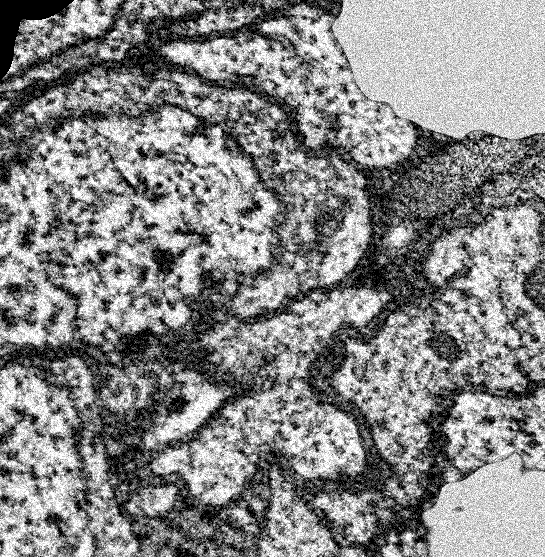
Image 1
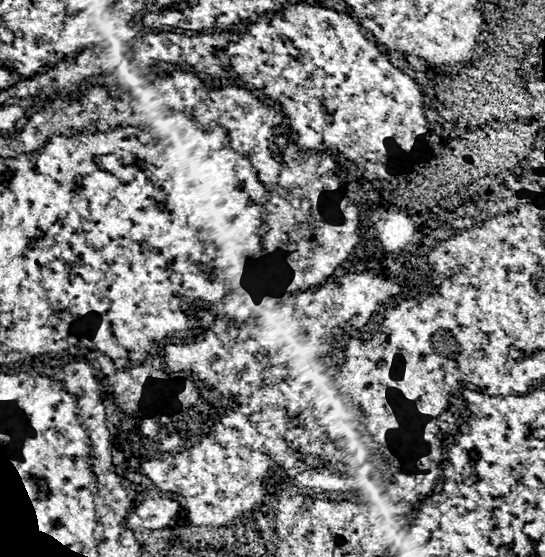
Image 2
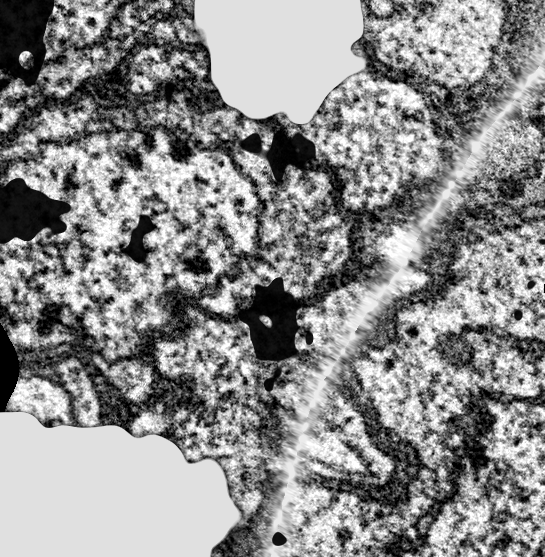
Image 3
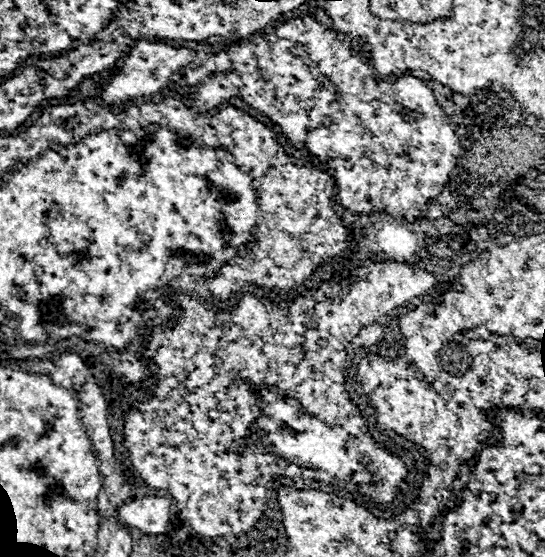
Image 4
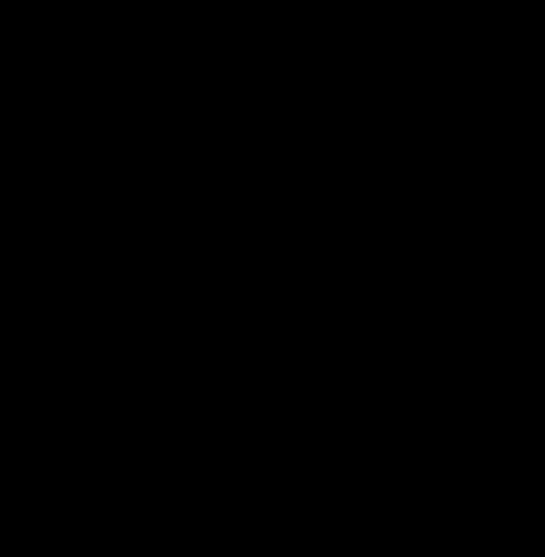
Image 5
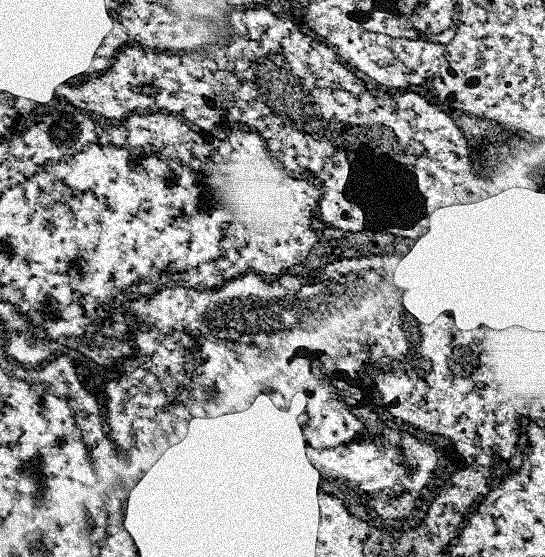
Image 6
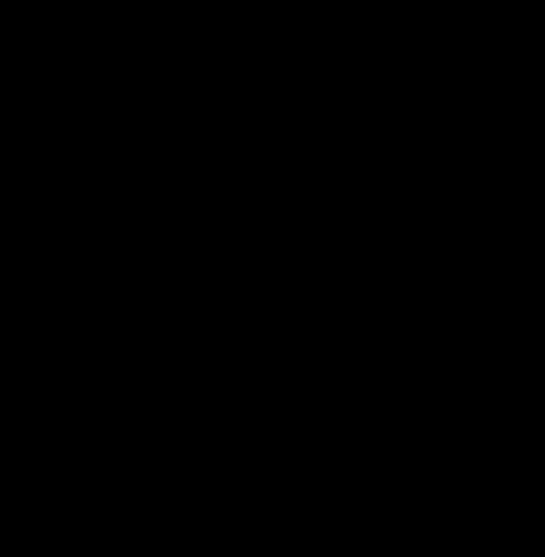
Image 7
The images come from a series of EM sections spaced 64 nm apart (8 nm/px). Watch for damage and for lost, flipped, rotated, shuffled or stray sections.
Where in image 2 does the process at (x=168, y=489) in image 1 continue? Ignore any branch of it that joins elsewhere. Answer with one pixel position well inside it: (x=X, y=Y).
(x=155, y=514)

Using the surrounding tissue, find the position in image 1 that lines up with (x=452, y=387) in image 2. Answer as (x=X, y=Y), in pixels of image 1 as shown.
(x=456, y=394)

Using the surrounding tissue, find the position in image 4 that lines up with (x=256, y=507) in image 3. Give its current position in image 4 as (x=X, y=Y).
(x=258, y=501)

